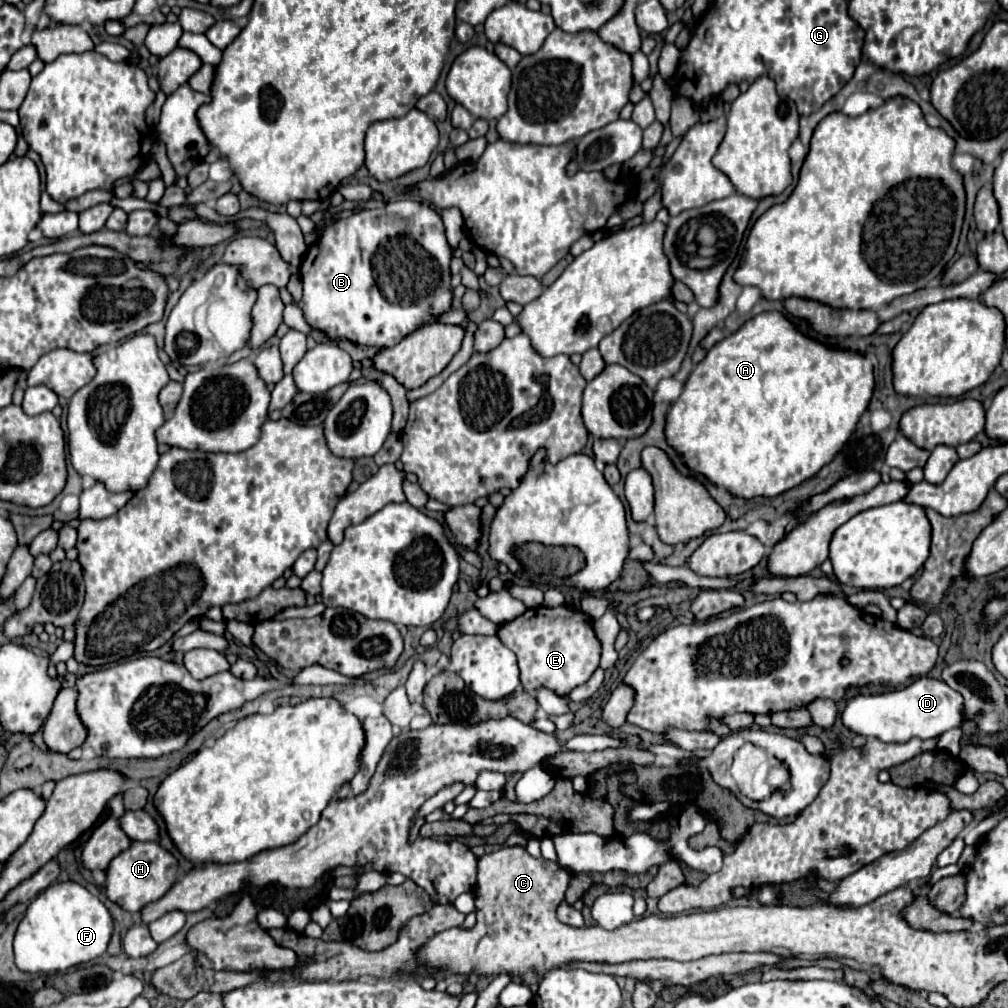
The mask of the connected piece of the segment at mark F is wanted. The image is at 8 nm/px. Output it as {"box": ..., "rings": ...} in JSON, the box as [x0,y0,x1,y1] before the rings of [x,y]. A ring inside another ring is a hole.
{"box":[14,882,114,972],"rings":[[[58,882],[48,886],[26,908],[26,914],[16,930],[14,956],[22,972],[66,972],[72,966],[86,964],[102,956],[114,932],[110,910],[76,882]]]}

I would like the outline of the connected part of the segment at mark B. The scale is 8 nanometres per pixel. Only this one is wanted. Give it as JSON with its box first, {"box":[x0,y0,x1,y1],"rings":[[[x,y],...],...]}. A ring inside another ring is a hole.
{"box":[298,200,454,348],"rings":[[[398,200],[398,202],[390,202],[388,206],[378,208],[378,210],[362,210],[362,212],[356,212],[356,214],[344,218],[344,220],[338,220],[338,222],[326,226],[326,230],[322,232],[318,244],[310,246],[310,250],[306,252],[306,258],[304,258],[304,262],[300,266],[300,278],[304,282],[304,296],[302,296],[298,306],[304,310],[306,320],[314,328],[324,330],[328,336],[340,336],[340,338],[346,338],[346,340],[350,340],[354,344],[360,344],[360,346],[390,348],[390,346],[396,346],[404,336],[416,332],[420,326],[438,322],[440,314],[450,312],[452,298],[454,298],[454,288],[450,284],[450,260],[452,260],[452,246],[446,240],[442,218],[440,218],[440,214],[434,208],[426,206],[424,202]]]}

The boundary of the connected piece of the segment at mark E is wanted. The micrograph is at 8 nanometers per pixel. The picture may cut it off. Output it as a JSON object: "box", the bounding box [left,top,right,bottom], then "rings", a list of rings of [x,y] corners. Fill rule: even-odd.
{"box":[498,606,600,696],"rings":[[[568,606],[528,608],[516,620],[502,624],[498,638],[518,656],[520,682],[530,694],[538,688],[548,688],[560,696],[568,696],[594,674],[600,662],[600,642],[594,634],[592,618]]]}

